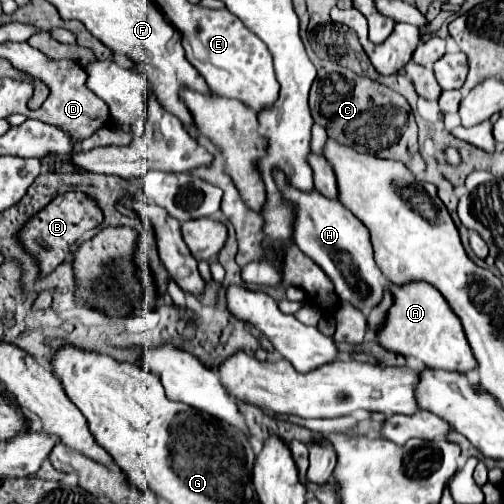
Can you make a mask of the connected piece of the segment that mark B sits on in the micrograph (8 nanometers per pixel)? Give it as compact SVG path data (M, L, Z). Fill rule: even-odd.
M67 192L57 196L47 208L43 208L39 214L35 214L35 218L29 220L29 226L25 226L21 230L21 244L37 256L39 266L43 276L49 274L51 270L55 270L61 262L65 262L71 246L91 234L93 230L97 230L103 222L103 212L99 210L99 206L95 204L95 200L91 200L89 196L85 196L83 192Z

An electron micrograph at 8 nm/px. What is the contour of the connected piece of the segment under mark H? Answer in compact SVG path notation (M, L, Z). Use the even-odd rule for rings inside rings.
M277 174L277 186L281 186L281 194L285 194L285 198L297 206L297 222L293 222L293 244L325 270L325 274L335 284L335 294L341 300L351 302L367 316L381 302L387 282L375 264L367 228L339 200L325 198L323 194L317 194L317 190L293 190L293 186L285 186L285 178L281 178L281 174Z

